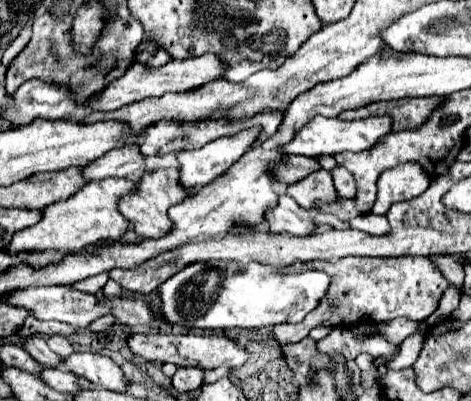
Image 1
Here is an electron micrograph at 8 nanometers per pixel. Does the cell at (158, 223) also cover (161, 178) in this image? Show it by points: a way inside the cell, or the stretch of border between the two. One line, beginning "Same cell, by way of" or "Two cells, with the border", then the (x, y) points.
Same cell, by way of (153, 211)

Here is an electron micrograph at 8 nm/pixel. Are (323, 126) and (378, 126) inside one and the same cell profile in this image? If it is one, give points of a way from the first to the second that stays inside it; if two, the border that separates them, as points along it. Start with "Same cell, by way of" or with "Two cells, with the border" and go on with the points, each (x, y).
Same cell, by way of (335, 133)

